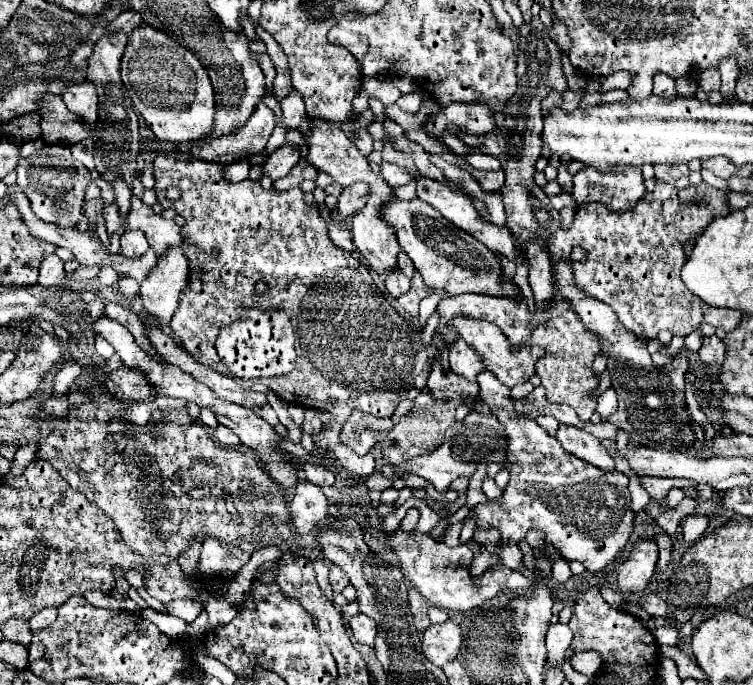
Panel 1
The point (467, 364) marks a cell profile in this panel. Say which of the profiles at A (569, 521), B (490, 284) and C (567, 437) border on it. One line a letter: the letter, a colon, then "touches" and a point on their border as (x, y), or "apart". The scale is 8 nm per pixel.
A: touches (478, 374)
B: apart
C: apart

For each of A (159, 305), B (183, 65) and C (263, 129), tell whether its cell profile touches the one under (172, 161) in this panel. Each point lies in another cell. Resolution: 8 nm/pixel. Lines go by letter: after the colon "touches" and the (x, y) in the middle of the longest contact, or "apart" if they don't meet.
A: touches (184, 289)
B: touches (184, 141)
C: touches (202, 159)

